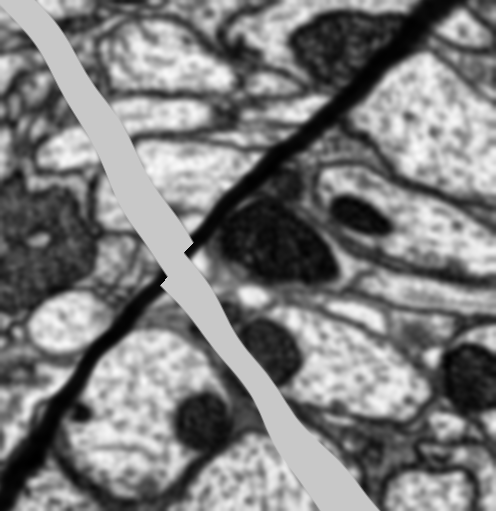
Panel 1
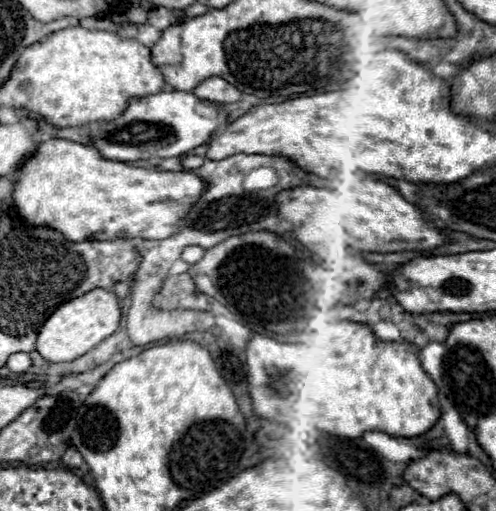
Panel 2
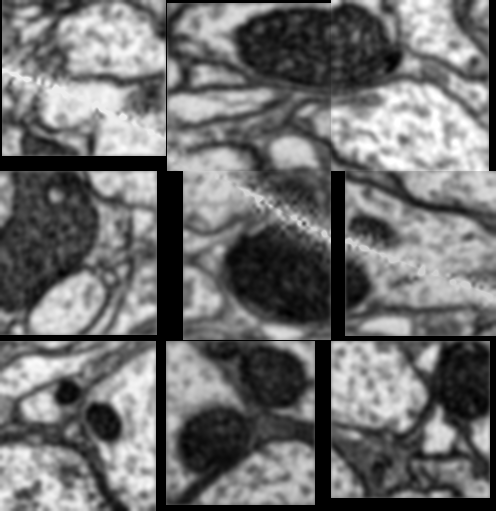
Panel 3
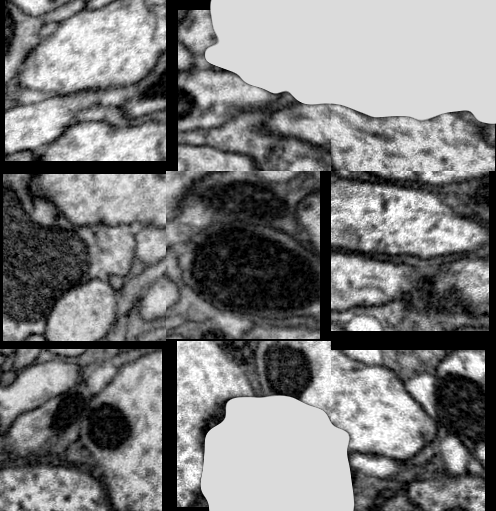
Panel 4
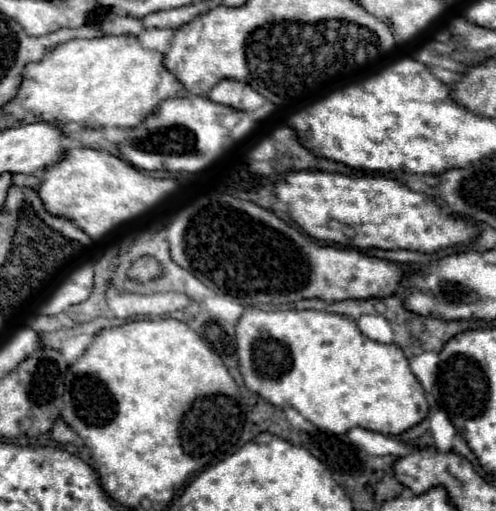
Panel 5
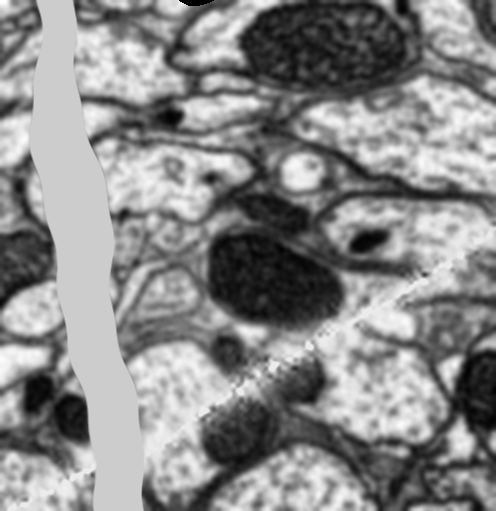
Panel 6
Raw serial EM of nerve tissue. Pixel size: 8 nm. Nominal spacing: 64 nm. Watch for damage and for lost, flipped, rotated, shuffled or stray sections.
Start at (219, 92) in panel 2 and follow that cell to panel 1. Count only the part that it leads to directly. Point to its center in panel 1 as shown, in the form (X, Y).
(261, 82)

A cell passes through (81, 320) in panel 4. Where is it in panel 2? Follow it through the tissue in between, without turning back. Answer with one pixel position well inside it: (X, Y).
(77, 328)

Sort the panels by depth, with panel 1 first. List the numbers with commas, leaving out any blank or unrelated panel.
1, 3, 6, 4, 5, 2

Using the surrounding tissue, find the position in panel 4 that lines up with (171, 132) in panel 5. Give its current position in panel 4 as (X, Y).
(157, 80)

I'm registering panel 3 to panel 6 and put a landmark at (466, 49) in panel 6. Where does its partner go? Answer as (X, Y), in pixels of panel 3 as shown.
(433, 45)

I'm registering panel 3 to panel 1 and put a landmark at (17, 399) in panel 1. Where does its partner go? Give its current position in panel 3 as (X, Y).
(10, 383)

